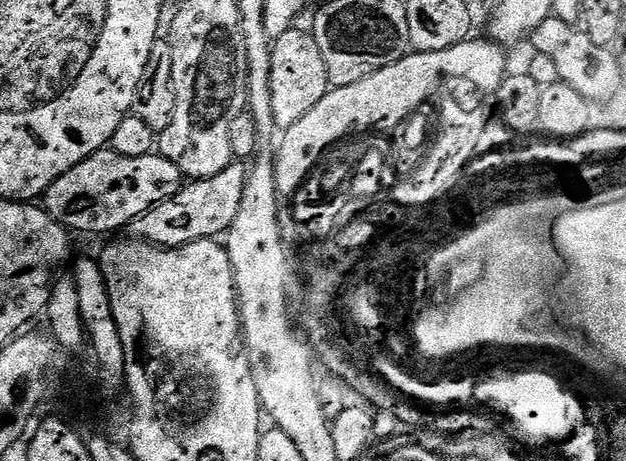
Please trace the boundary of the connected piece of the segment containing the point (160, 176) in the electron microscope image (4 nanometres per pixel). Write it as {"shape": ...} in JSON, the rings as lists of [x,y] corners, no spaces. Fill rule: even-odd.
{"shape":[[[106,147],[59,175],[45,192],[43,208],[74,234],[113,233],[132,221],[134,224],[147,210],[174,197],[182,184],[179,167],[156,152],[131,159]]]}

